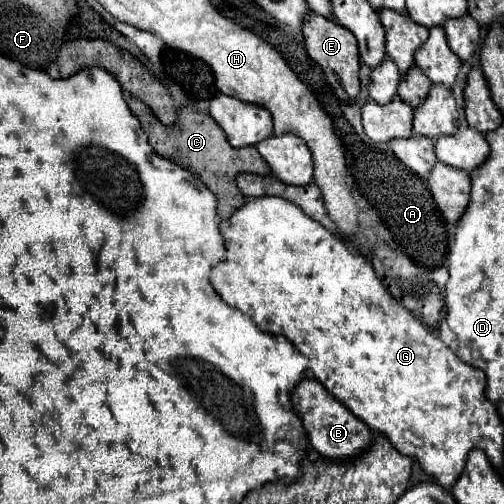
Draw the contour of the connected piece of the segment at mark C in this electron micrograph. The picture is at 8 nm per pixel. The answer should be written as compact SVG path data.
M130 99L130 109L138 117L138 121L142 123L142 129L148 135L148 141L150 141L154 153L158 153L160 157L166 157L172 163L198 175L202 179L202 183L212 193L216 193L220 219L228 219L236 209L240 209L240 205L246 203L244 193L240 193L240 189L236 185L236 177L240 173L256 173L256 175L272 173L268 163L260 157L256 147L236 149L236 147L228 145L224 131L216 125L216 121L212 121L210 115L198 113L192 107L180 107L178 109L178 125L166 127L166 125L162 125L162 121L158 121L154 117L154 113L140 99Z

